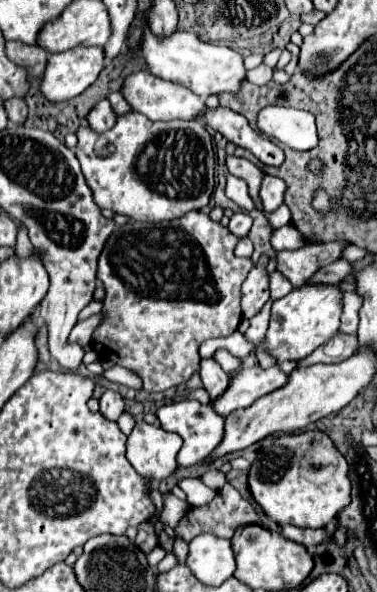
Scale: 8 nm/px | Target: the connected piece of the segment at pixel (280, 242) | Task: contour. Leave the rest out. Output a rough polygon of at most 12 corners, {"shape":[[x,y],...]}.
{"shape":[[293,225],[273,231],[275,251],[301,249],[309,241]]}

